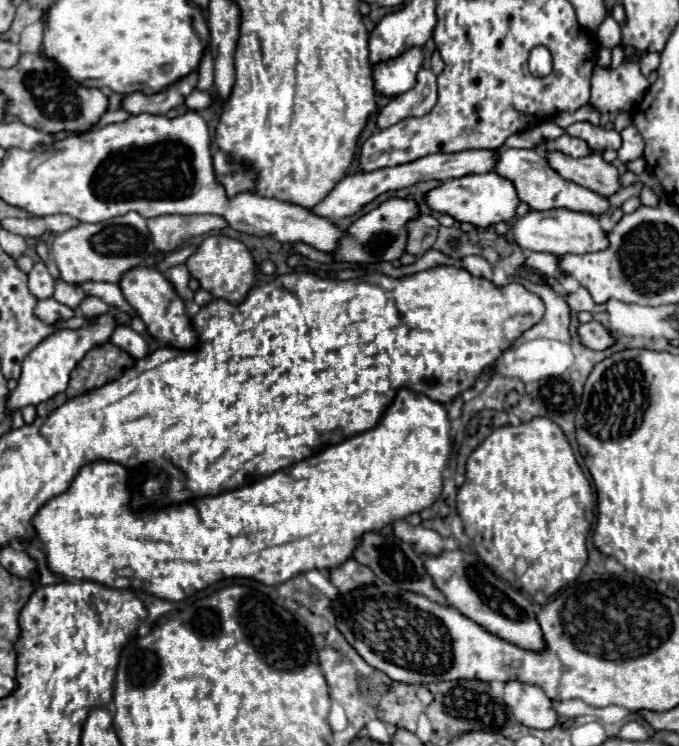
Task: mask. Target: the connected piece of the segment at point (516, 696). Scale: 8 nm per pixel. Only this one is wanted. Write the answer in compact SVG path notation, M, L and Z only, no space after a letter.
M508 681L504 685L504 703L526 727L550 729L556 725L556 711L552 707L552 701L538 685Z

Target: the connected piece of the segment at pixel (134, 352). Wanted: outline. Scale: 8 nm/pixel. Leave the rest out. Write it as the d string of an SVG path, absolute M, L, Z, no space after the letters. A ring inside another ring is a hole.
M118 325L114 329L114 337L110 337L110 341L114 341L116 347L124 349L134 359L144 359L148 355L146 341L142 339L140 333L136 333L134 329L130 329L128 325Z

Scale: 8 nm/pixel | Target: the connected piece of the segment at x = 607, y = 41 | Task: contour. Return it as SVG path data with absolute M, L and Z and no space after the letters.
M606 17L598 28L596 34L602 47L613 49L615 46L621 44L621 27L613 17Z

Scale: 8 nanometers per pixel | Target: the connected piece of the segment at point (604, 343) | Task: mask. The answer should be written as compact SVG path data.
M590 321L586 325L580 325L578 333L580 333L582 343L590 349L596 349L596 351L608 349L608 345L616 343L616 337L598 321Z

